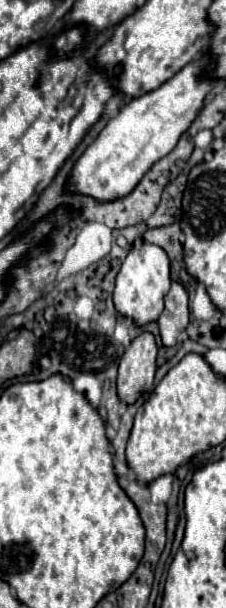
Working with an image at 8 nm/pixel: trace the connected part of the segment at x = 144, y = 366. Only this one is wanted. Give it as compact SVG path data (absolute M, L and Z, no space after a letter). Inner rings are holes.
M142 331L120 359L118 369L118 397L134 403L142 393L152 389L156 373L156 339L150 331Z

